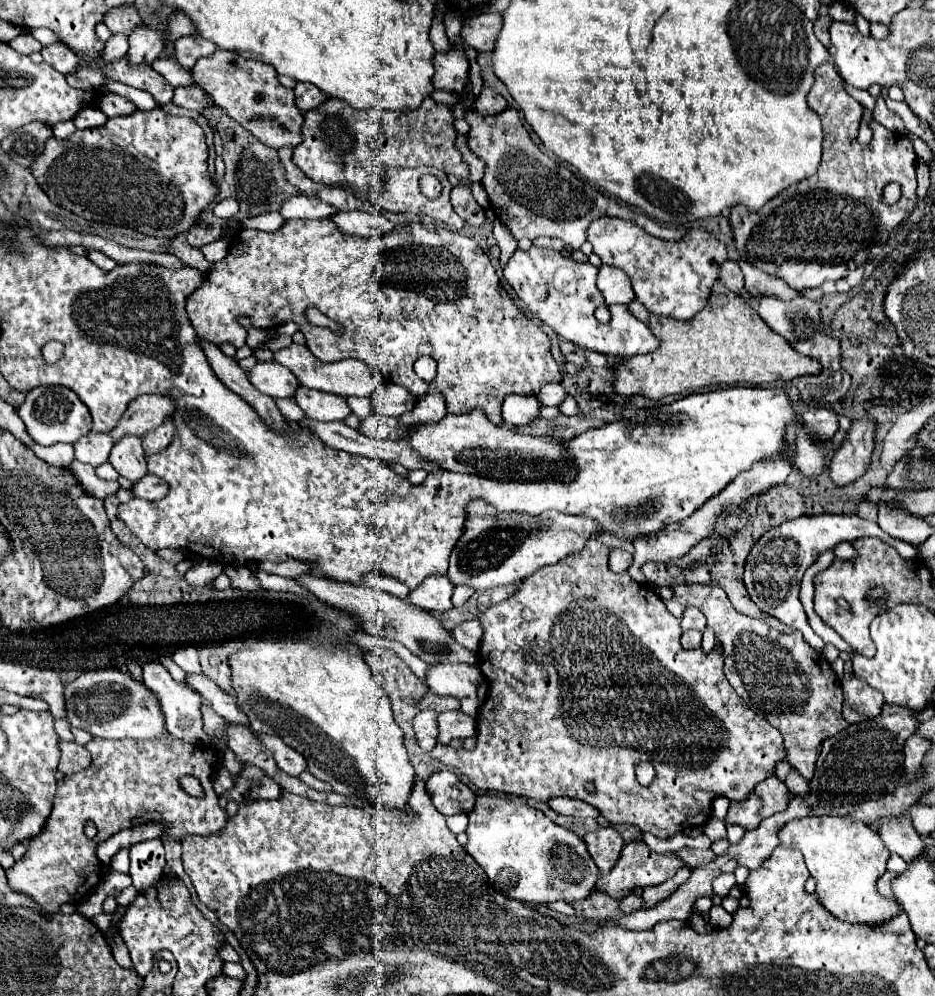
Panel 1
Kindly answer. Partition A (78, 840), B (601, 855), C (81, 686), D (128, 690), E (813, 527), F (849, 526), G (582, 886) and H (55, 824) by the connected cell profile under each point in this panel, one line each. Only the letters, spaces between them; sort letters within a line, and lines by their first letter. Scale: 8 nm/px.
A H
B
C D
E F
G

